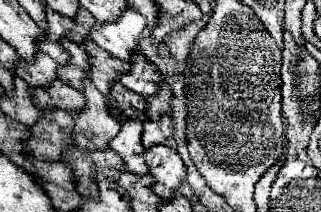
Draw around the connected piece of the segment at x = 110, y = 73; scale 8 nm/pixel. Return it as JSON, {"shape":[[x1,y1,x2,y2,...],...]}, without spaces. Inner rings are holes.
{"shape":[[87,41,85,47,83,47,89,55,89,61,91,61,91,71,89,71,89,79,97,85,97,89,103,93,103,95,109,95,111,91,111,85,117,81,117,77,121,73,129,73,129,63,109,55,105,49,97,47,93,41]]}

